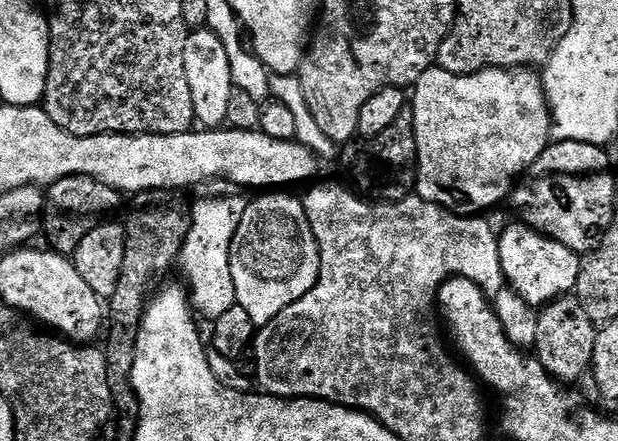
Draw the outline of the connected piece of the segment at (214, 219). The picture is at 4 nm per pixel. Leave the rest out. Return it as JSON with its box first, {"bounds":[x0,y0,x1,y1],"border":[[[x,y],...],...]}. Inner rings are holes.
{"bounds":[180,197,247,319],"border":[[[206,197],[203,201],[193,202],[194,222],[182,248],[180,269],[186,272],[185,284],[193,312],[198,315],[203,313],[207,319],[224,315],[224,311],[236,304],[230,248],[247,204],[247,198],[242,197]]]}

